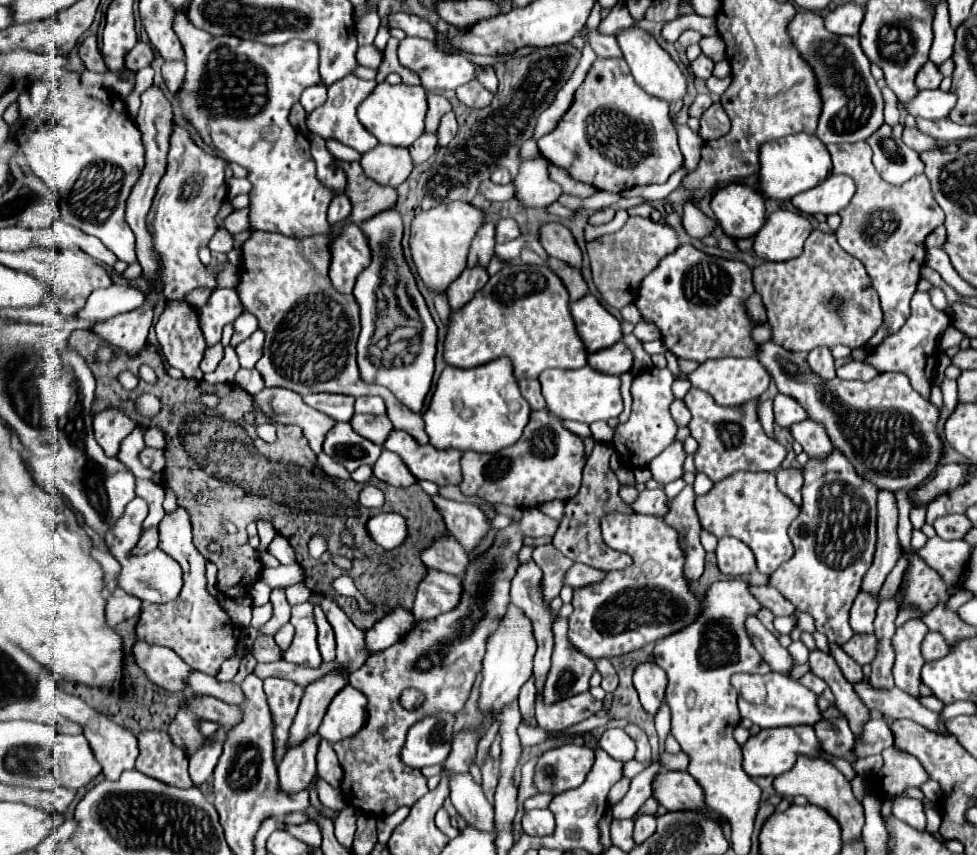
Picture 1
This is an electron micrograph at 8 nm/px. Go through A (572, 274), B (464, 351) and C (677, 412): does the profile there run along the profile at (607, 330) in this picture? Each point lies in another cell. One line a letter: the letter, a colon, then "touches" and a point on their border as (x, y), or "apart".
A: touches (579, 298)
B: touches (576, 329)
C: apart

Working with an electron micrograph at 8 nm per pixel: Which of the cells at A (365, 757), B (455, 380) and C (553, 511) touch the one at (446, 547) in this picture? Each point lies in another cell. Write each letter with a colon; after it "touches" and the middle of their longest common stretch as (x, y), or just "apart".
A: touches (465, 569)
B: apart
C: apart

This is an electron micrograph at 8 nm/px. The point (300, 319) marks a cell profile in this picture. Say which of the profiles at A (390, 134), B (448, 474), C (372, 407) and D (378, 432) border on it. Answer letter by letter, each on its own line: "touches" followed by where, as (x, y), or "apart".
A: apart
B: touches (411, 435)
C: touches (379, 397)
D: touches (390, 421)

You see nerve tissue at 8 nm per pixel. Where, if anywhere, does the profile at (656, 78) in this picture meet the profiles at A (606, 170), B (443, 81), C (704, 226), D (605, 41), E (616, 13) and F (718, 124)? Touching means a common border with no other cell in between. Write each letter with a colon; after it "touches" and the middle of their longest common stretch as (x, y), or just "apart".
A: touches (640, 85)
B: apart
C: apart
D: touches (619, 46)
E: touches (624, 29)
F: apart

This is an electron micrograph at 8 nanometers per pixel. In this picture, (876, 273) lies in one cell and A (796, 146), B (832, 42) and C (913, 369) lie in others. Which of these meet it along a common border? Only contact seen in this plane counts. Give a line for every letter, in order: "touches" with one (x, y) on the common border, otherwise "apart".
A: touches (830, 158)
B: touches (846, 142)
C: touches (900, 327)

